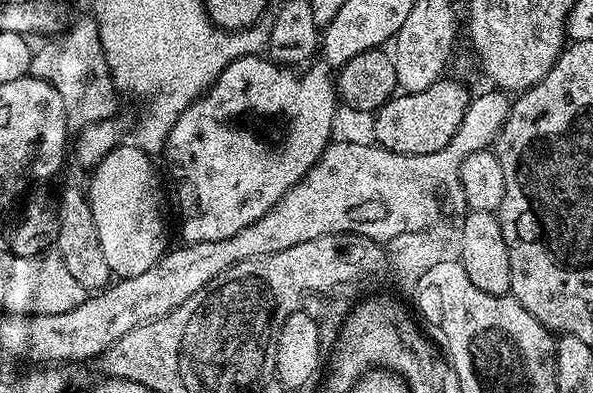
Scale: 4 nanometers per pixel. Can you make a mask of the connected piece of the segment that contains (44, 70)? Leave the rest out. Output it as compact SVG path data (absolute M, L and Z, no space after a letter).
M88 18L77 23L75 21L61 35L38 46L29 66L30 75L36 79L45 79L58 89L67 112L68 127L75 133L97 122L110 120L117 109L117 99L119 100L119 92L110 75L106 54L103 53L97 22L94 18Z

